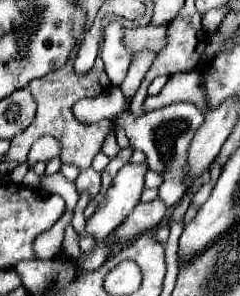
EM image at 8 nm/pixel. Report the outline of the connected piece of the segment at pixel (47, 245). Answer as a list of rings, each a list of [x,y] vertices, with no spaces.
[[[64,213],[60,217],[60,221],[50,231],[36,237],[34,249],[36,249],[38,259],[52,259],[54,255],[58,255],[60,243],[62,243],[62,237],[64,237],[64,227],[70,225],[70,219],[72,219],[72,213]]]

